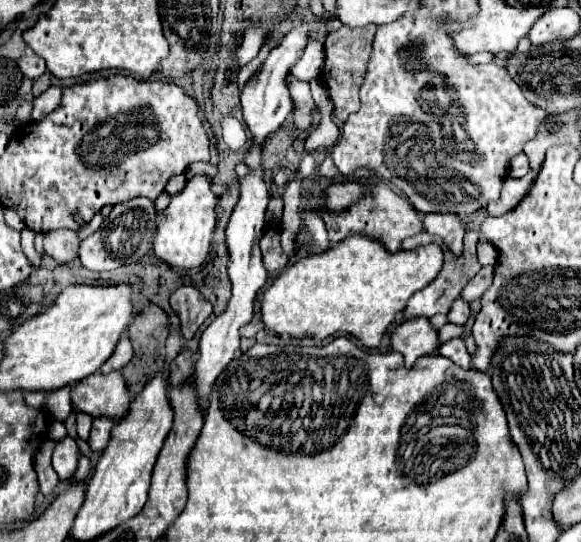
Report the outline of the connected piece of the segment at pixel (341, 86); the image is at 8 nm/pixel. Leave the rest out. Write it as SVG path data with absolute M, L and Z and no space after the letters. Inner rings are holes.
M368 25L362 29L340 27L326 37L326 43L324 43L326 61L324 61L324 69L322 69L322 79L328 85L328 91L332 95L334 113L342 113L342 121L346 121L350 113L356 113L360 109L358 91L364 81L366 61L370 59L370 53L372 53L374 33L376 33L376 25Z

